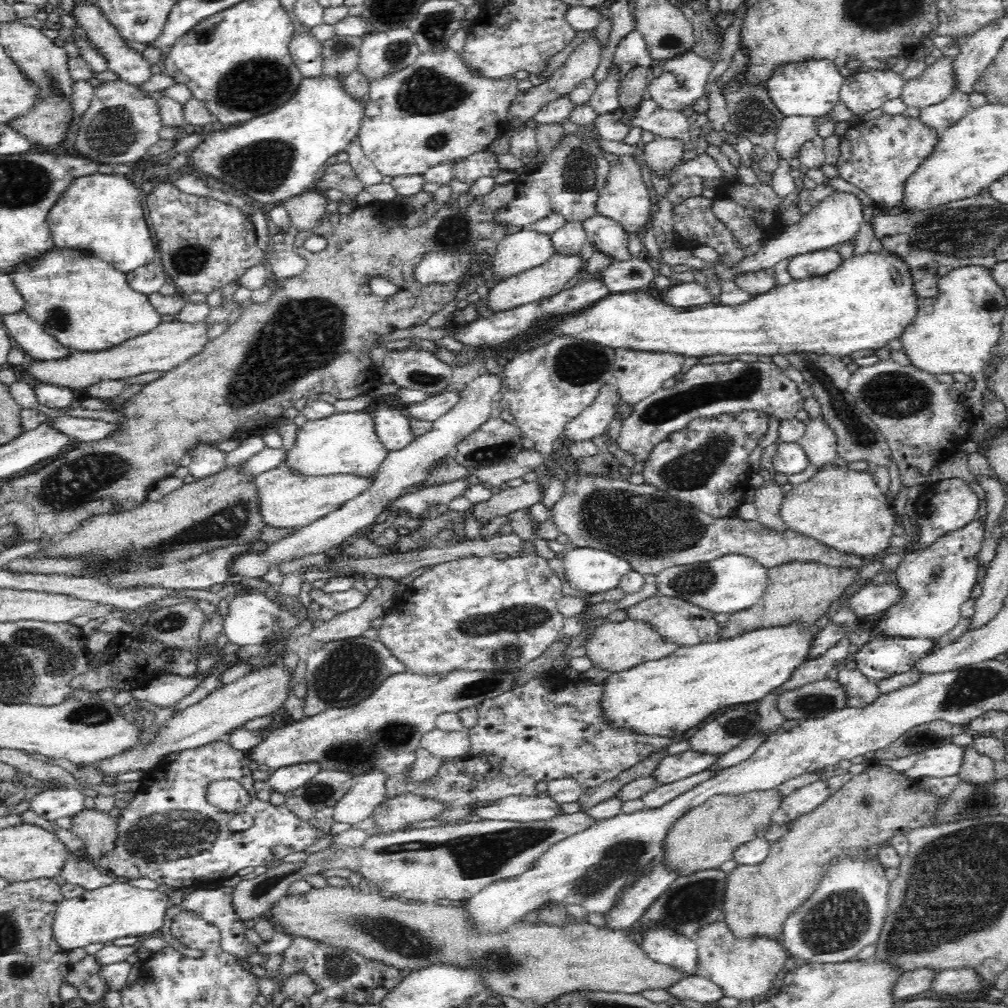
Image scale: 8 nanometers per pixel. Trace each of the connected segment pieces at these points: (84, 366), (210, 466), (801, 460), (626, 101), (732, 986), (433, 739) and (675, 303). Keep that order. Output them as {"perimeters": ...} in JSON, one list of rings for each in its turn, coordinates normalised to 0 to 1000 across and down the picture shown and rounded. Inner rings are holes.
{"perimeters":[[[[206,316],[194,319],[177,318],[160,319],[153,327],[123,339],[117,346],[97,351],[73,349],[71,355],[63,359],[38,359],[30,361],[30,367],[25,367],[23,376],[38,374],[40,378],[67,383],[78,391],[84,383],[97,379],[98,377],[125,376],[145,369],[164,370],[183,358],[196,354],[201,351],[209,341],[208,320]]],[[[194,442],[189,448],[188,470],[194,476],[202,476],[216,470],[226,462],[224,449],[211,442]]],[[[774,439],[766,454],[766,468],[788,472],[796,470],[806,460],[794,439]]],[[[629,65],[621,71],[614,85],[615,111],[627,109],[641,96],[641,89],[645,84],[643,68]]],[[[718,912],[698,916],[686,932],[691,940],[690,966],[716,979],[718,988],[733,992],[755,990],[763,982],[770,966],[778,962],[778,953],[783,950],[783,944],[775,934],[758,928],[732,931]]],[[[432,720],[416,737],[431,750],[449,751],[458,748],[465,741],[465,732],[462,725],[444,726]]],[[[689,279],[665,285],[656,298],[659,304],[678,306],[678,308],[698,304],[707,299],[708,297],[702,292],[702,287],[696,286]]]]}

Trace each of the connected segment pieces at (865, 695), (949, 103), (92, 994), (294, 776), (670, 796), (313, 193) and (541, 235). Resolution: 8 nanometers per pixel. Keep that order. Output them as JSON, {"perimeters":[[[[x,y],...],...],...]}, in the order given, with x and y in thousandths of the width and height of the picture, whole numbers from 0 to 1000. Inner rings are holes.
{"perimeters":[[[[833,662],[828,666],[829,673],[827,678],[835,684],[837,688],[837,701],[853,702],[861,700],[867,696],[871,689],[871,681],[866,675],[862,674],[851,663],[843,665],[843,663]]],[[[947,90],[935,101],[916,107],[913,115],[922,125],[937,129],[955,117],[962,109],[961,93]]],[[[91,946],[70,957],[65,973],[78,982],[78,989],[91,996],[102,994],[102,988],[108,982],[105,973],[98,967],[100,956]]],[[[315,755],[290,758],[290,760],[274,764],[274,766],[268,769],[268,772],[265,774],[266,783],[276,784],[280,787],[283,787],[285,784],[292,784],[303,776],[309,775],[319,763],[319,757]]],[[[704,761],[702,764],[697,764],[681,772],[661,777],[659,780],[655,780],[655,782],[643,786],[641,790],[636,792],[639,797],[638,802],[640,804],[653,804],[653,802],[657,802],[659,798],[669,794],[669,792],[673,792],[676,788],[681,788],[683,784],[694,780],[696,776],[702,776],[702,774],[706,774],[708,770],[716,768],[718,764],[722,764],[722,761]]],[[[314,188],[304,188],[281,200],[289,215],[290,224],[297,229],[308,228],[324,214],[324,194]]],[[[530,226],[514,229],[500,234],[496,240],[488,272],[504,275],[520,270],[536,264],[551,250],[548,232],[532,229]]]]}

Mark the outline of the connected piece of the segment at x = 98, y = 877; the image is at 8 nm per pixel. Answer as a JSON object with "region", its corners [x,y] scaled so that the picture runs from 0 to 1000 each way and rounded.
{"region":[[[76,846],[69,849],[61,869],[65,876],[74,877],[85,885],[103,881],[103,879],[111,877],[113,873],[113,868],[95,861],[94,858]]]}

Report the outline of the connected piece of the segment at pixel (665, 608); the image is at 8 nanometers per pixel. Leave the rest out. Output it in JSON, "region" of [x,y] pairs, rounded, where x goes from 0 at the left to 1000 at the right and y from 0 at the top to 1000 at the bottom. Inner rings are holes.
{"region":[[[654,590],[640,597],[635,597],[632,601],[627,601],[621,607],[623,608],[623,614],[638,614],[647,617],[658,628],[658,631],[683,641],[704,637],[706,636],[705,633],[716,625],[716,620],[710,617],[708,608],[704,605],[699,605],[697,601],[671,592]]]}

